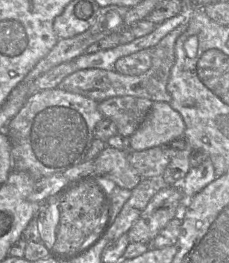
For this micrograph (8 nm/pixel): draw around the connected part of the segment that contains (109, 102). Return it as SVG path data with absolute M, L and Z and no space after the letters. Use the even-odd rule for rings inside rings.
M118 96L99 102L98 108L104 118L115 123L119 135L129 138L145 119L152 104L153 101L146 98Z

